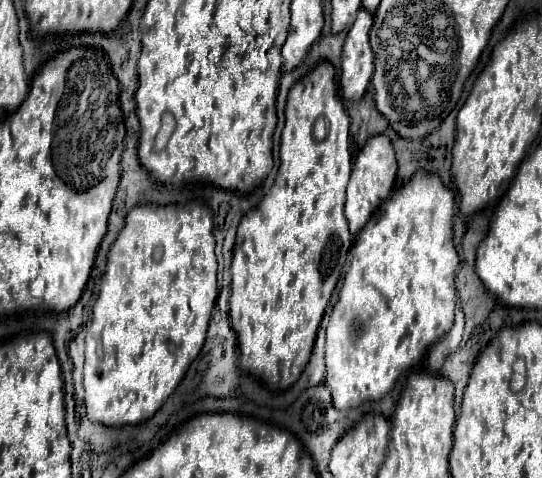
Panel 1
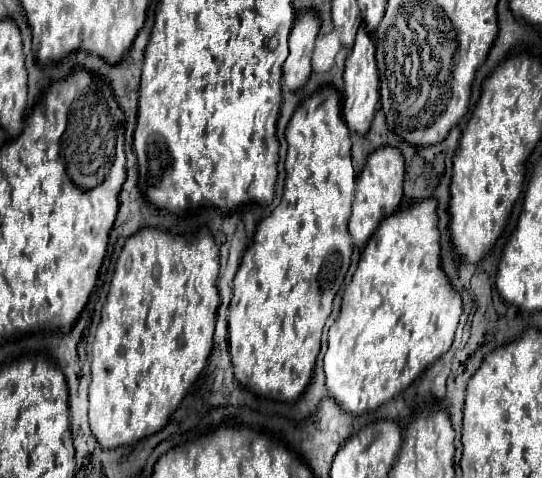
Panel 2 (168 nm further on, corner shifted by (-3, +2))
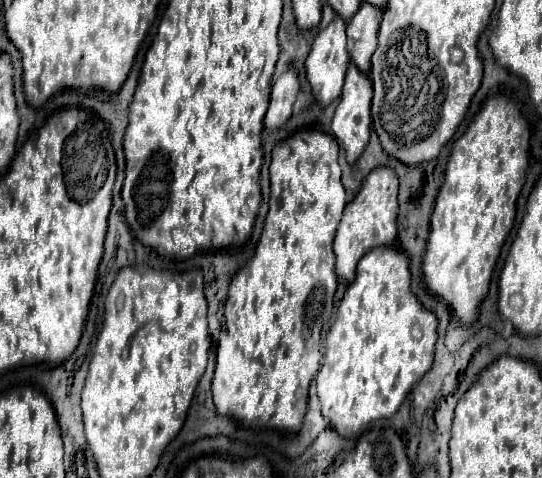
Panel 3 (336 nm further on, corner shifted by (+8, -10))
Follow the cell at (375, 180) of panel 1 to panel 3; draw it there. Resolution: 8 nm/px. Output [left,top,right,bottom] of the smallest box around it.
[334,168,398,284]

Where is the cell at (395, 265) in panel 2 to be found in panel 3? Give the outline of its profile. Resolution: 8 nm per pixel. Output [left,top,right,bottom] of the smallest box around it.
[316,246,438,438]

